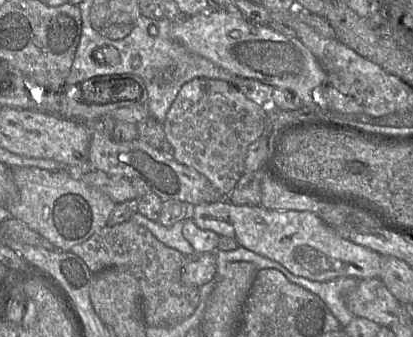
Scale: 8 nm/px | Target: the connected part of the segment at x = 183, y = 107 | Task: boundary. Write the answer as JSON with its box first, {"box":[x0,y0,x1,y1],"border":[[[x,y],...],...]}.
{"box":[162,78,268,196],"border":[[[195,78],[185,83],[170,106],[162,123],[166,140],[171,144],[173,158],[205,176],[212,186],[228,196],[245,171],[249,147],[258,140],[266,127],[268,109],[249,99],[233,83],[211,78]]]}

